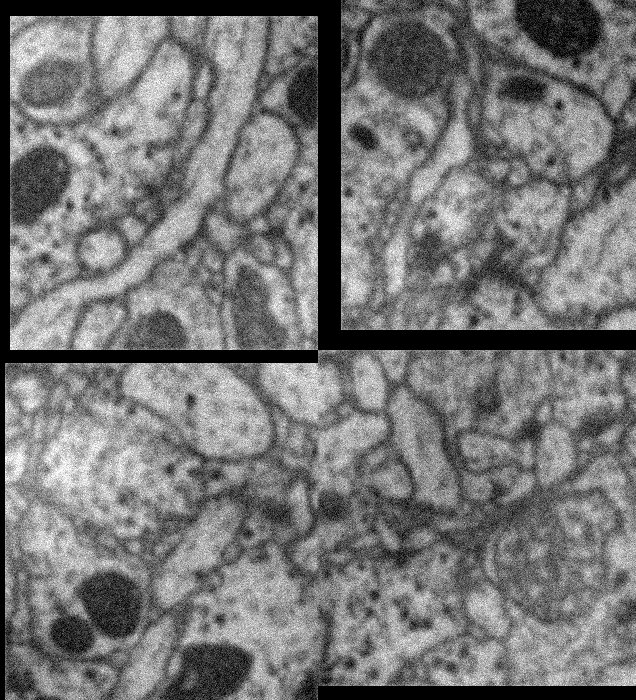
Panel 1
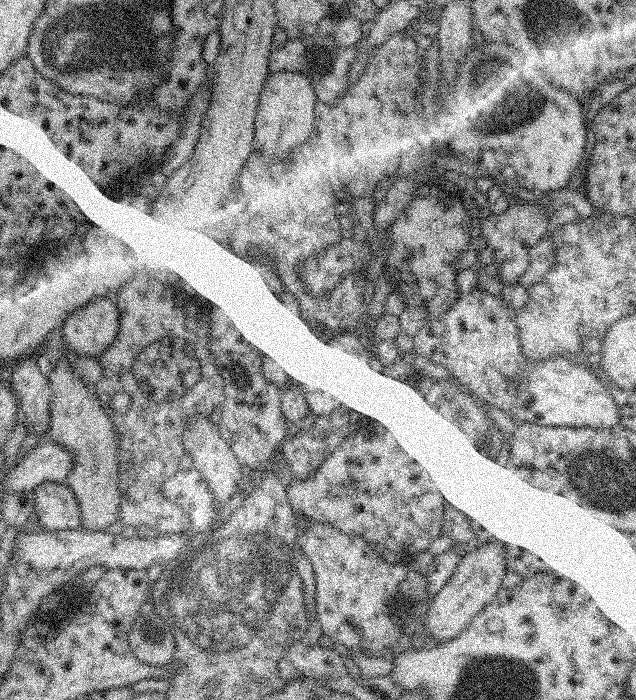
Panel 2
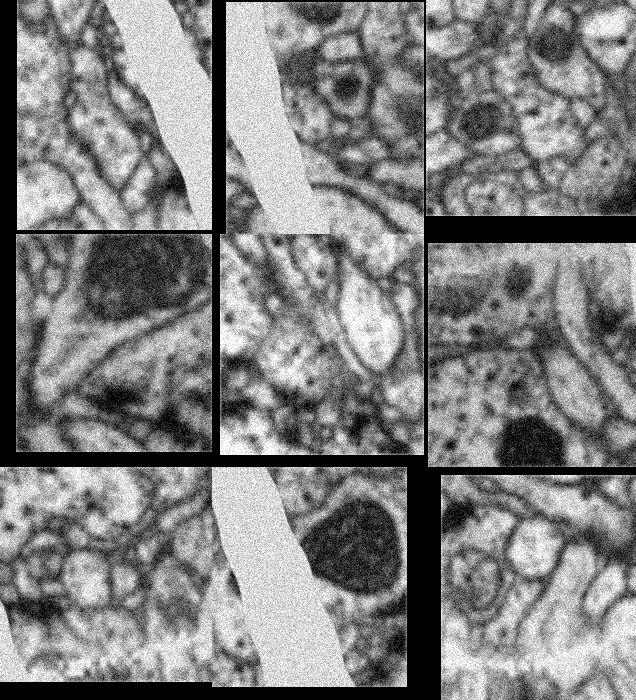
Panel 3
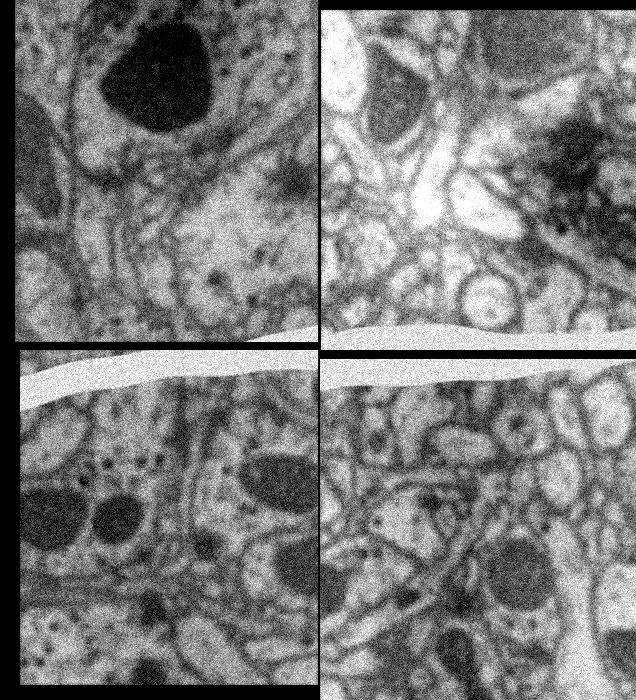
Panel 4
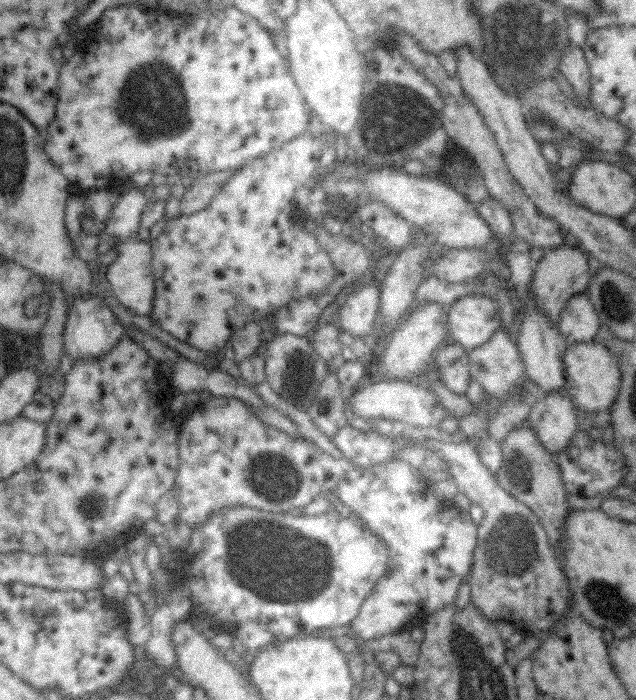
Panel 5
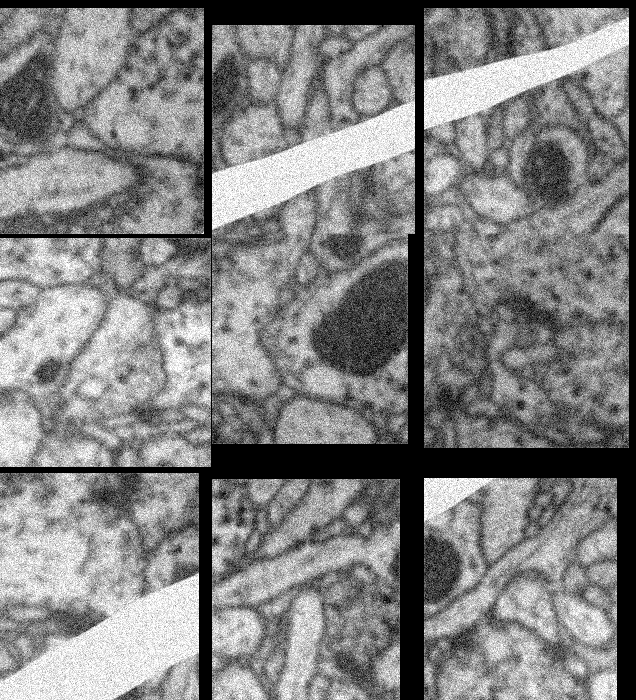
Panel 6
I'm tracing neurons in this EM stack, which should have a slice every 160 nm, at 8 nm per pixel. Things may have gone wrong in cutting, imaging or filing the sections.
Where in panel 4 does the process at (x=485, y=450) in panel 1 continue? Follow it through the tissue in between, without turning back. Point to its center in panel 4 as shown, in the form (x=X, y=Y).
(x=404, y=520)

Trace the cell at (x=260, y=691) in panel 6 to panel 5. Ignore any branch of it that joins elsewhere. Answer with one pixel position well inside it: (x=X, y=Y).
(x=563, y=273)

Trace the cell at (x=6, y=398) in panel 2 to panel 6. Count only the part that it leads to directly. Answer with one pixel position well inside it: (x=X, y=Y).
(x=250, y=139)

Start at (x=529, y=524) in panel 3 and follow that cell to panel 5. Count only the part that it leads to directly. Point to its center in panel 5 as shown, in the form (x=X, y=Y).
(x=472, y=320)

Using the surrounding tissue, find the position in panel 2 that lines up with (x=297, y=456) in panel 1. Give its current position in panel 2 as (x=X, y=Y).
(x=619, y=423)

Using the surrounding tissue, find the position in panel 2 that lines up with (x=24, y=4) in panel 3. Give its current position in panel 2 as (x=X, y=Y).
(x=595, y=226)

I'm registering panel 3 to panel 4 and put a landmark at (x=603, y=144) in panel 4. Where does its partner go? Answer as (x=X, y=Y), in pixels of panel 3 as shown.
(x=207, y=372)

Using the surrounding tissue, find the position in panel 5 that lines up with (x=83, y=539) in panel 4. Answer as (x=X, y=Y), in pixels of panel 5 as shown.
(x=60, y=524)

